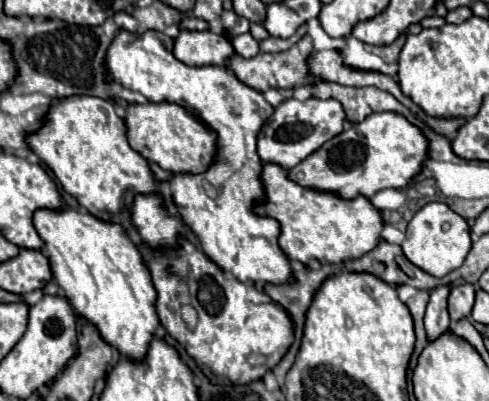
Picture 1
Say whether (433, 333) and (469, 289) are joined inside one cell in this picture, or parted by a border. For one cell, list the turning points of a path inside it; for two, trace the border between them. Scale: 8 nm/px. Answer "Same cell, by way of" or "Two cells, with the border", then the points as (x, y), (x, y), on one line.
Two cells, with the border (450, 287), (450, 294), (448, 297), (448, 313), (453, 324)

